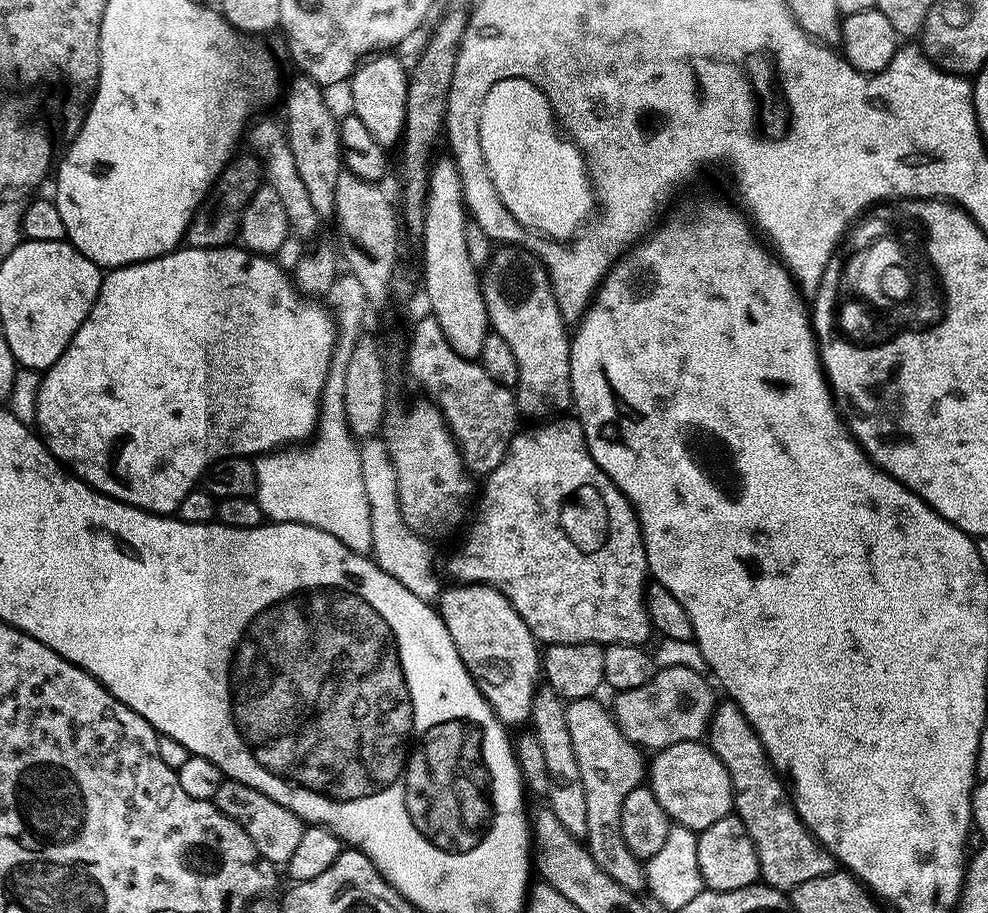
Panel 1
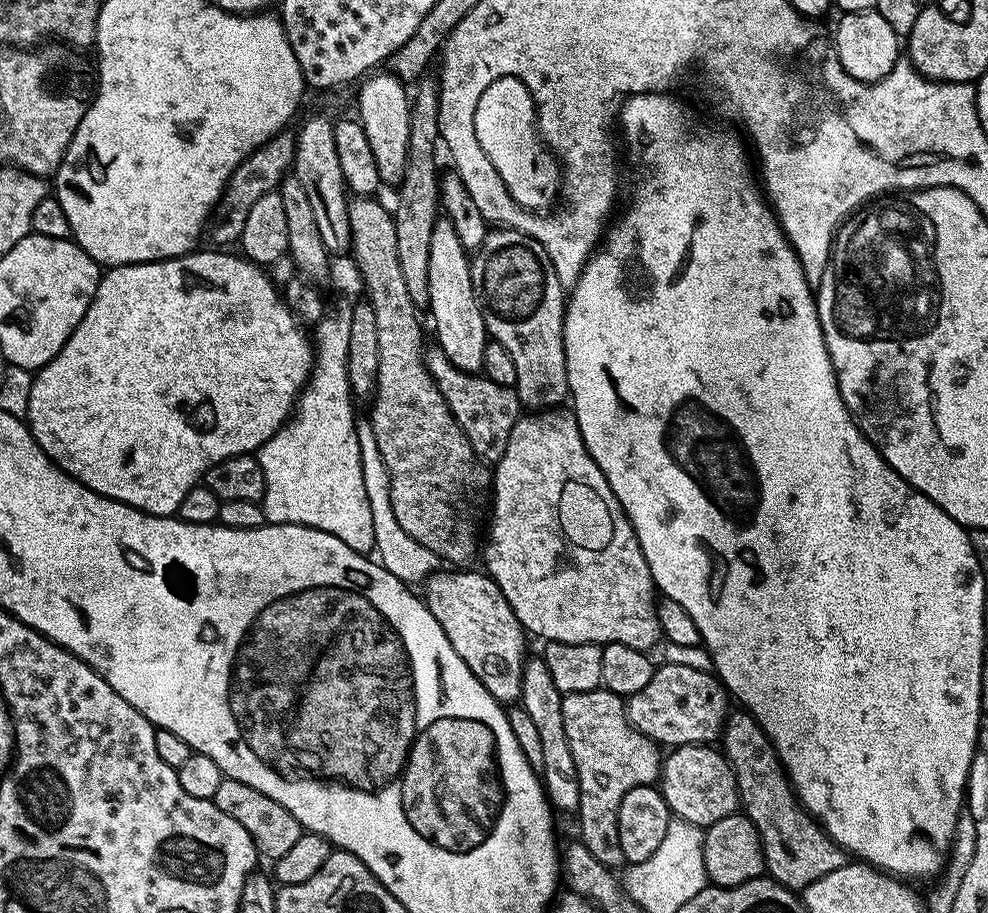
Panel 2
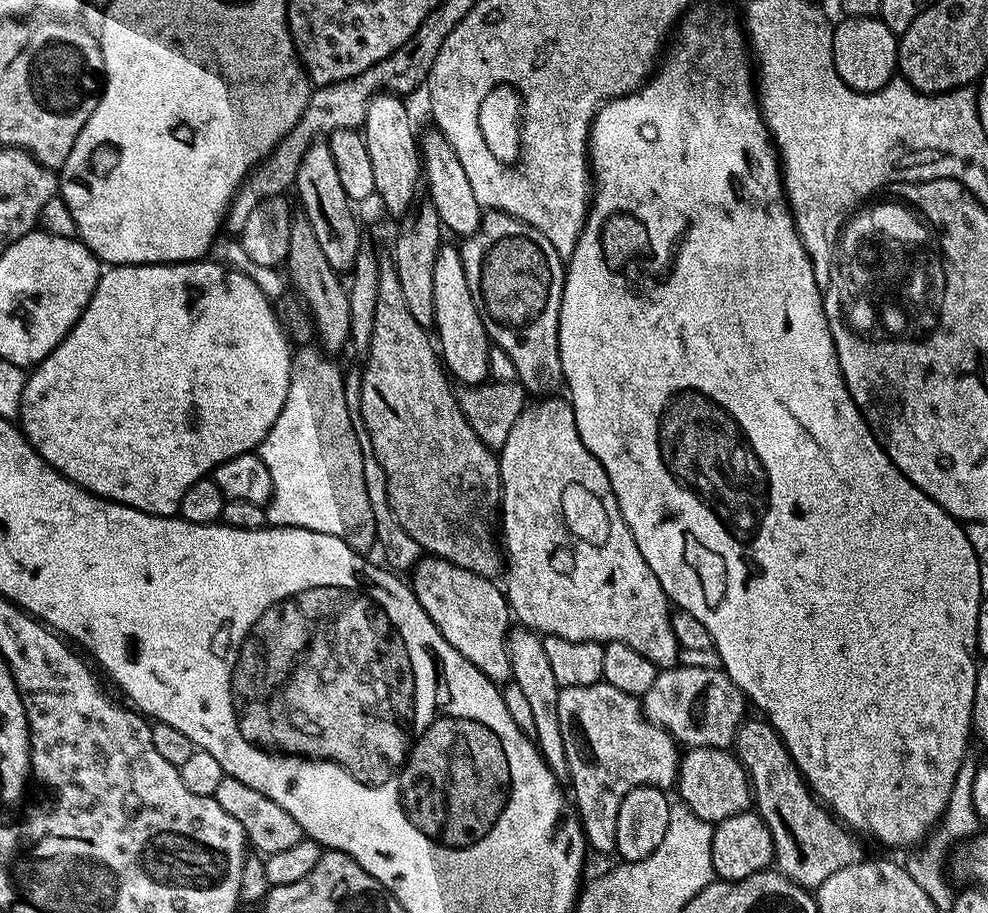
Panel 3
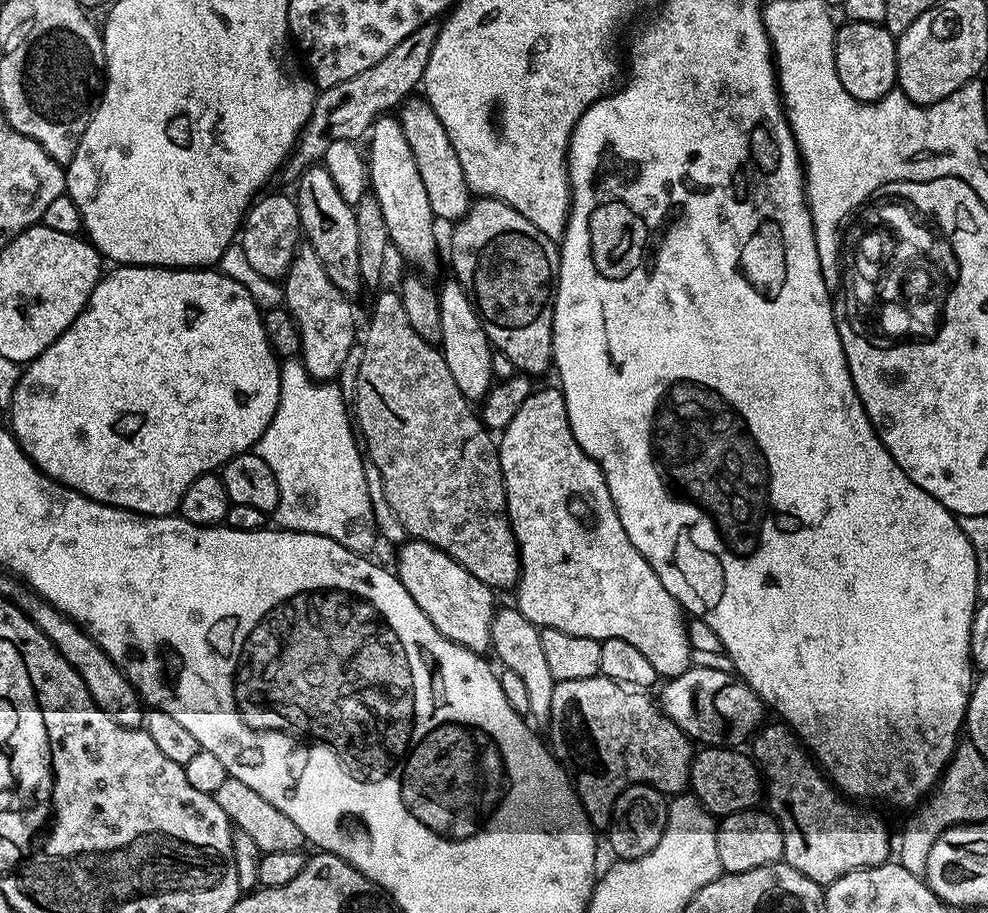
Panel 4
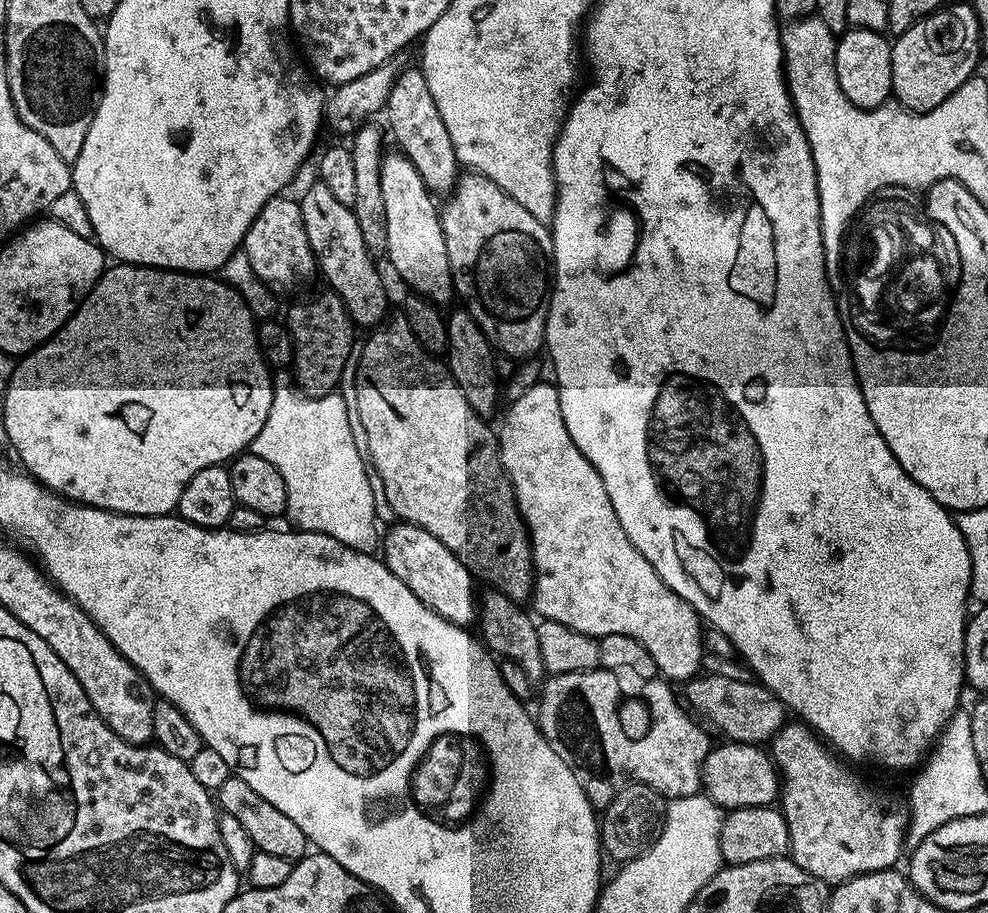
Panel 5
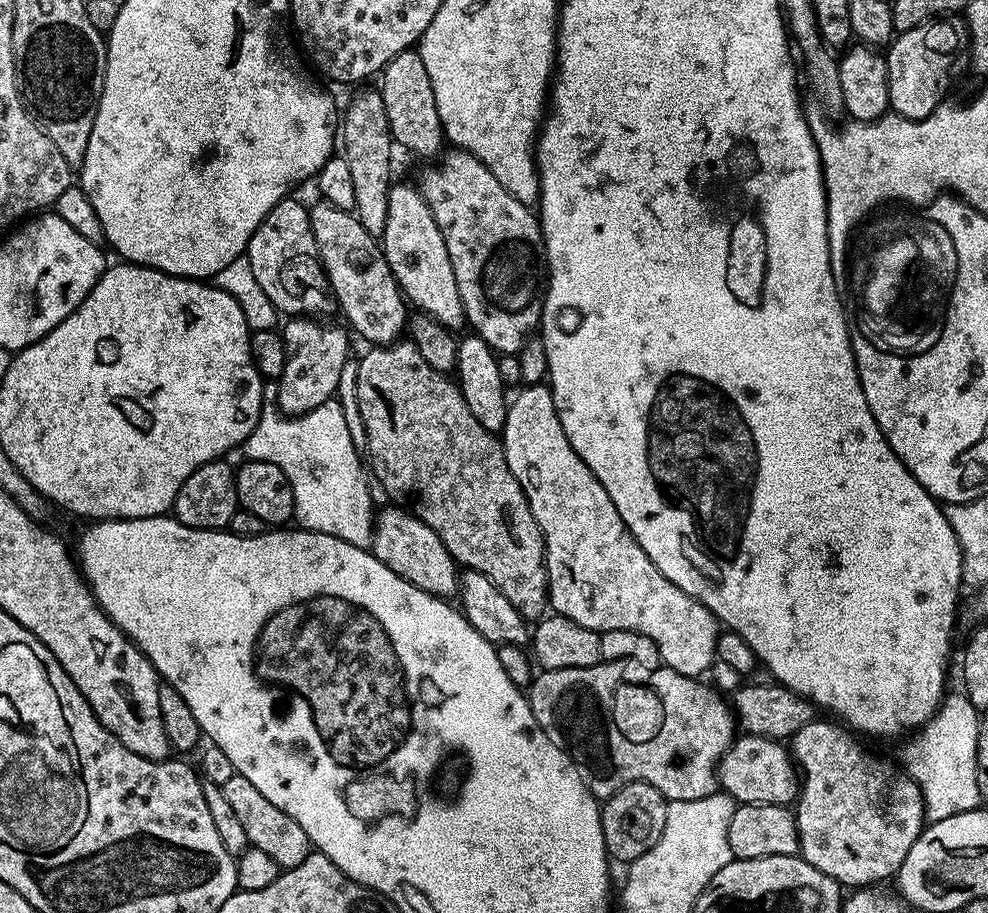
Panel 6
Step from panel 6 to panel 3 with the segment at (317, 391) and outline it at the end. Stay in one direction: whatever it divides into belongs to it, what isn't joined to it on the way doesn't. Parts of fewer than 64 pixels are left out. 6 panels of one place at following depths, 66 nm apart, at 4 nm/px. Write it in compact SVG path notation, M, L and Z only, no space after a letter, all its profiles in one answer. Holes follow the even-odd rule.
M302 214L292 217L289 249L284 264L293 289L307 304L308 313L312 315L312 325L316 327L315 339L319 347L329 354L336 354L343 344L345 346L349 343L351 334L348 289L344 282L340 282L339 273L335 272L327 261L310 220Z

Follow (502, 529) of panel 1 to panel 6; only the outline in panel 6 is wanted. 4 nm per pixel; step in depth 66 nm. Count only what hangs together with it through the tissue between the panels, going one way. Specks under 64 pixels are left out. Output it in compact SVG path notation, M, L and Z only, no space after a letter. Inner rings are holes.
M541 382L521 387L520 390L521 392L517 396L511 397L502 433L502 443L506 454L506 466L510 466L510 474L514 474L514 478L518 478L518 482L530 502L530 510L544 535L544 565L548 571L548 603L551 611L555 615L565 616L578 622L578 626L586 626L599 633L606 630L634 630L638 634L646 634L646 638L650 638L658 646L658 654L663 667L683 676L703 677L705 675L703 672L716 660L716 639L722 631L716 615L706 606L702 606L702 602L690 598L690 594L686 594L686 590L678 590L678 586L674 586L674 582L670 582L670 578L666 578L666 574L662 574L662 570L658 570L658 566L654 566L654 562L650 562L646 550L642 550L642 546L638 546L638 542L630 534L626 522L622 522L618 510L614 510L614 502L610 502L610 494L606 494L602 482L598 482L598 478L594 478L590 466L586 466L586 462L582 462L582 458L578 458L574 446L570 446L570 442L566 438L566 430L562 430L562 422L556 413L551 387L547 383Z

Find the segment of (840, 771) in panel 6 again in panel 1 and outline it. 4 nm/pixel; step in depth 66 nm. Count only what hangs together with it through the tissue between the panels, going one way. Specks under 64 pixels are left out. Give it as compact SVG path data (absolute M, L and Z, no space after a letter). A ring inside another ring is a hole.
M721 699L712 711L706 743L714 750L714 754L718 754L722 766L726 766L730 774L734 812L744 823L754 842L760 880L772 888L777 888L779 892L788 894L793 888L802 886L802 882L810 882L810 878L822 878L834 871L832 856L800 821L800 815L796 813L793 797L785 781L768 761L758 734L732 700Z

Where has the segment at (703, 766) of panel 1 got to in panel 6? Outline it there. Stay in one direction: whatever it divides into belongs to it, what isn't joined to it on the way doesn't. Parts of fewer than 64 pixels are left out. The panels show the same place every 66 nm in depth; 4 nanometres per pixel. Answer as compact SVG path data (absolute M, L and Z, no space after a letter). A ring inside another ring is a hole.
M741 735L732 741L720 767L716 769L719 787L727 792L737 805L783 804L791 805L798 795L798 769L791 751L781 741L765 736Z

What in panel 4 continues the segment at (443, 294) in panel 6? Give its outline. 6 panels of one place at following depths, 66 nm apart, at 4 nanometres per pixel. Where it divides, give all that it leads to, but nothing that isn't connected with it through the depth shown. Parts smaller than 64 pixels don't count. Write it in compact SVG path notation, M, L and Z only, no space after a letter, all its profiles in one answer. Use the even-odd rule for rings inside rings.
M385 114L375 120L367 137L366 159L368 161L368 182L371 195L375 196L378 206L382 206L382 218L386 218L386 230L393 249L400 251L400 256L408 264L413 264L420 274L432 274L436 268L436 227L437 221L430 210L430 198L426 198L426 186L418 175L418 166L414 163L414 154L410 154L410 142L402 134L402 126L395 115Z

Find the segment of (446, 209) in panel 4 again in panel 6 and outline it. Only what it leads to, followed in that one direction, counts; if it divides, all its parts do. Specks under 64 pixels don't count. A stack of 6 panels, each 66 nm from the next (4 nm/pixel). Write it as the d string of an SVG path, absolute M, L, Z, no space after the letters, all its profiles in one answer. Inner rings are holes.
M409 50L395 56L384 67L379 80L378 91L382 94L382 102L386 102L386 118L390 122L393 141L416 156L439 157L445 147L446 137L438 118L430 74L426 74L426 66L422 63L419 51Z

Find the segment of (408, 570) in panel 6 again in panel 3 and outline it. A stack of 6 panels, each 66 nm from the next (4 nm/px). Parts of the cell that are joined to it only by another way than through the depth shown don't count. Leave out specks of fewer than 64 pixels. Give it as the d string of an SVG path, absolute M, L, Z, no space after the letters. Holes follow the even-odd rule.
M431 554L421 555L411 569L410 575L412 575L410 587L417 602L422 606L422 610L426 610L430 622L434 622L434 626L440 631L442 638L446 638L446 642L450 642L450 646L454 646L454 650L458 650L458 654L462 654L462 658L466 658L474 666L478 666L478 670L482 670L482 674L486 674L486 678L490 678L493 682L511 681L510 658L506 650L510 609L507 595L502 591L501 585L499 588L496 582L489 577L479 576L470 570L462 570L462 566L454 566Z

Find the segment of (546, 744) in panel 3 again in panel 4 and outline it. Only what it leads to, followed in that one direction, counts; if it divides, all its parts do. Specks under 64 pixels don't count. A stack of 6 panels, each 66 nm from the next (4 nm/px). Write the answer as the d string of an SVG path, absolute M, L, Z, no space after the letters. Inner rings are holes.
M515 606L497 607L496 613L492 615L492 625L490 626L490 638L492 646L491 655L496 655L503 667L514 670L514 674L522 677L522 683L526 685L530 710L528 716L537 725L547 725L550 718L550 701L554 699L554 686L557 684L555 678L550 675L550 669L546 663L546 657L542 651L542 638L540 629L526 614L522 614Z

